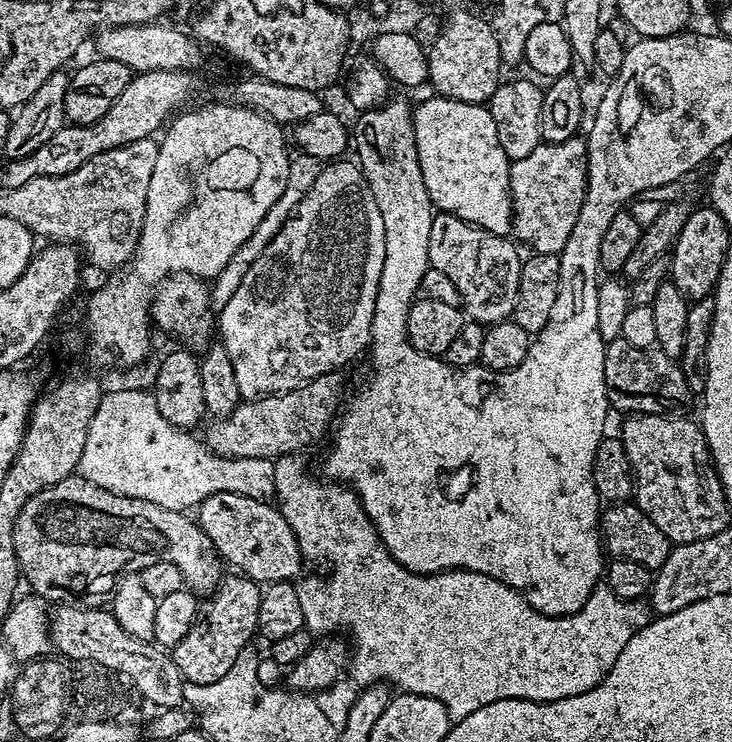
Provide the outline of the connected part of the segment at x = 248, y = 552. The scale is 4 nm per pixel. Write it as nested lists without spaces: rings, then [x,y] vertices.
[[[220,492],[202,500],[196,514],[198,514],[197,523],[213,551],[236,567],[233,569],[239,573],[259,584],[285,583],[297,579],[300,562],[302,563],[297,538],[291,526],[282,518],[280,510],[269,501],[238,495],[236,492]]]

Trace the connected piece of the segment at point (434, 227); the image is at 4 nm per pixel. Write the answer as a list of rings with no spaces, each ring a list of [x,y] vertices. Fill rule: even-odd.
[[[440,212],[432,217],[428,243],[429,265],[450,278],[461,294],[467,319],[477,320],[480,326],[497,324],[499,320],[507,320],[515,313],[522,263],[519,250],[508,236],[495,236],[448,212]]]

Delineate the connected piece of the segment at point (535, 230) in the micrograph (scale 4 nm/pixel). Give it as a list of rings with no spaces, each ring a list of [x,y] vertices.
[[[573,138],[561,144],[540,142],[532,153],[521,160],[511,161],[508,170],[508,195],[512,199],[511,231],[521,245],[529,244],[533,253],[558,254],[566,246],[566,238],[570,238],[570,230],[574,230],[574,222],[584,201],[584,187],[590,181],[587,156],[587,143],[583,139]]]

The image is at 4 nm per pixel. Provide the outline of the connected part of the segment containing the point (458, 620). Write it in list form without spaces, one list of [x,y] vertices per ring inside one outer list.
[[[332,524],[332,532],[324,532],[324,536],[316,536],[316,544],[312,544],[312,540],[304,540],[304,544],[308,544],[308,548],[312,548],[312,552],[326,552],[327,563],[336,567],[332,572],[332,581],[329,582],[325,592],[302,599],[304,628],[313,634],[332,632],[335,628],[352,628],[352,634],[356,638],[356,653],[350,656],[350,668],[352,664],[350,676],[357,685],[367,686],[388,681],[395,685],[401,693],[409,692],[426,698],[434,698],[446,706],[449,721],[452,722],[474,714],[474,702],[478,702],[480,708],[490,706],[490,702],[480,702],[480,696],[496,696],[498,698],[498,684],[589,684],[592,688],[597,688],[604,675],[610,670],[610,666],[614,666],[614,662],[618,662],[618,654],[622,654],[622,650],[626,650],[626,642],[630,642],[632,633],[638,624],[636,612],[632,609],[635,607],[631,603],[621,602],[605,582],[596,584],[589,593],[588,600],[578,612],[569,616],[547,616],[534,606],[530,606],[530,602],[524,599],[516,589],[477,572],[463,570],[449,574],[407,572],[393,560],[371,527],[356,528],[356,524],[352,524],[352,528],[348,528],[348,524],[344,524],[344,532],[340,532],[340,528],[336,528],[336,524]]]

